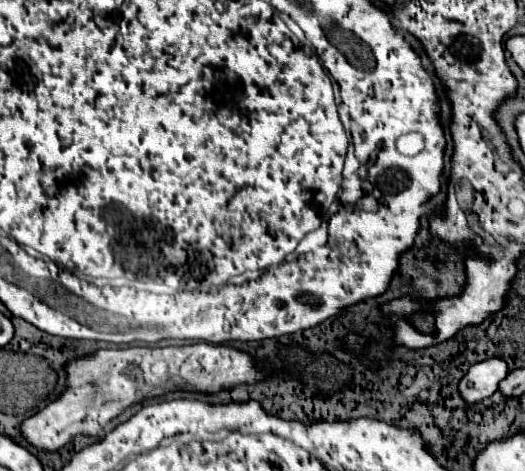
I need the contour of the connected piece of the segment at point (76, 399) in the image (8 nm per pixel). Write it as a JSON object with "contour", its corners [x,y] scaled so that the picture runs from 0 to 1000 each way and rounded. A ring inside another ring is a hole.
{"contour":[[[390,726],[318,739],[253,735],[234,743],[189,743],[181,756],[131,769],[124,786],[131,803],[120,841],[40,900],[44,926],[78,955],[112,955],[143,921],[185,926],[196,900],[265,849],[310,841],[333,828],[413,832],[463,811],[482,815],[501,798],[486,781],[474,752],[440,735],[410,735]]]}

